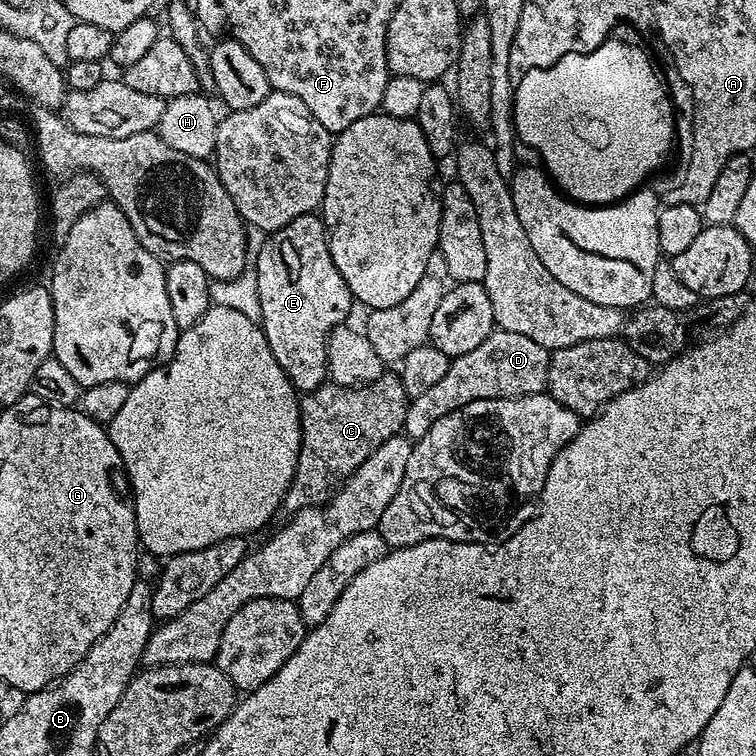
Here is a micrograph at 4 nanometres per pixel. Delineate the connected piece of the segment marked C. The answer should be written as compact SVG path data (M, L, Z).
M385 374L373 384L349 386L325 382L313 392L300 396L300 453L292 485L284 496L283 511L288 514L303 508L319 508L354 470L392 436L401 435L410 397L399 375Z

